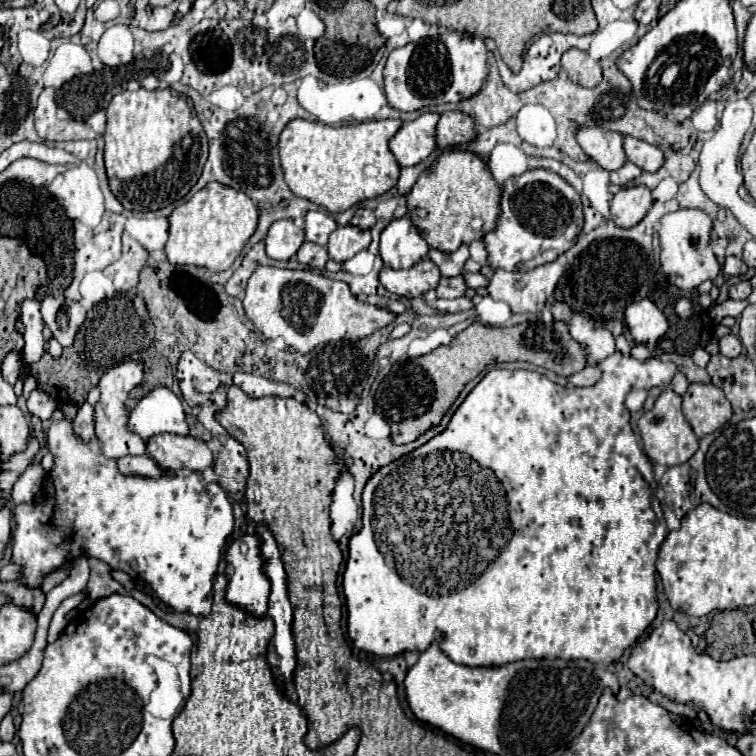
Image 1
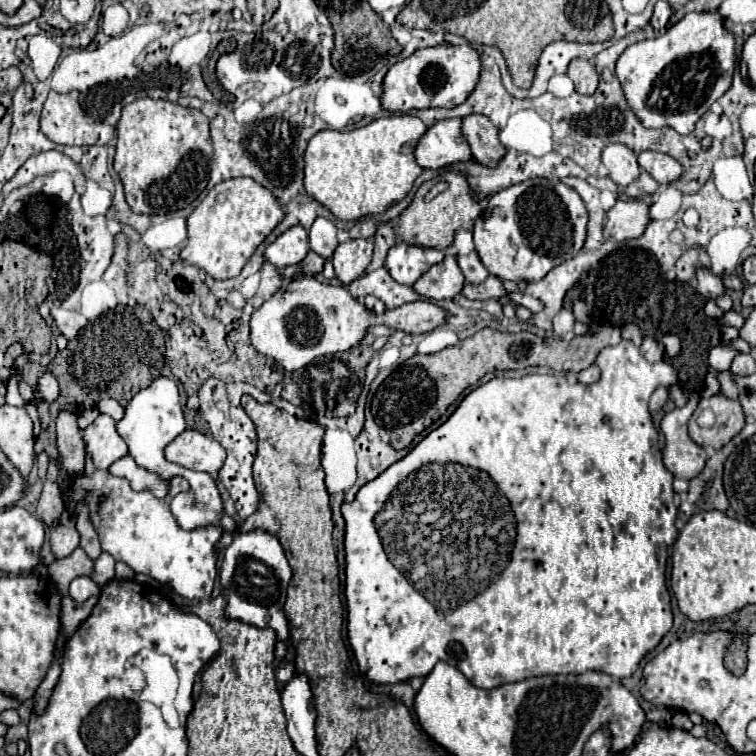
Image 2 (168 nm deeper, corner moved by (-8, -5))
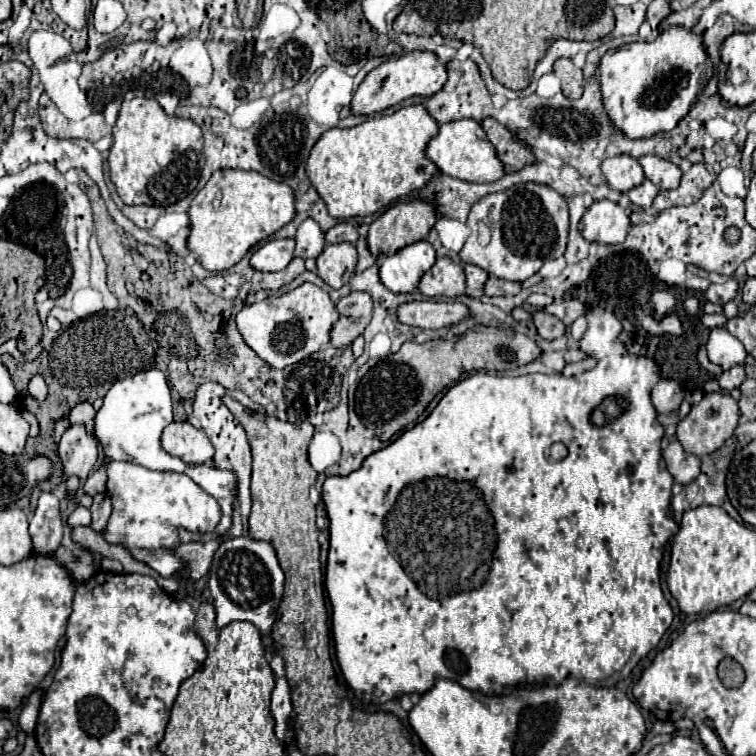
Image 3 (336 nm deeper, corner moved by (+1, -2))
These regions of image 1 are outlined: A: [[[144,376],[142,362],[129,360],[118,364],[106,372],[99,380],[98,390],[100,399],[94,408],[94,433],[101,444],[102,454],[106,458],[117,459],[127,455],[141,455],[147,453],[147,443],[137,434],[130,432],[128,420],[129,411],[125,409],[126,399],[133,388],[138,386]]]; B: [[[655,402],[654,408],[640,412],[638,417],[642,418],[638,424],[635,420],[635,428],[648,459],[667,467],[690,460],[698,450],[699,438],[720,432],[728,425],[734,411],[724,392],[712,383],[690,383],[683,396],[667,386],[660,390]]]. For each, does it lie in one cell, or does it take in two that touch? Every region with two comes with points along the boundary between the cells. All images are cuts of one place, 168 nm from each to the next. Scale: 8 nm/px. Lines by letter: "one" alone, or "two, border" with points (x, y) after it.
A: one
B: two, border (683, 396), (680, 406), (683, 417), (698, 439)

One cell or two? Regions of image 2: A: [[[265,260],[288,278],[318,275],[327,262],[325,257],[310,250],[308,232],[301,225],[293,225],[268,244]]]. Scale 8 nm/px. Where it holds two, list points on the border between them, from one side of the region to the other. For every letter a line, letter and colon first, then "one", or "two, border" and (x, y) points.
A: two, border (309, 249), (300, 262), (288, 265), (281, 271)

